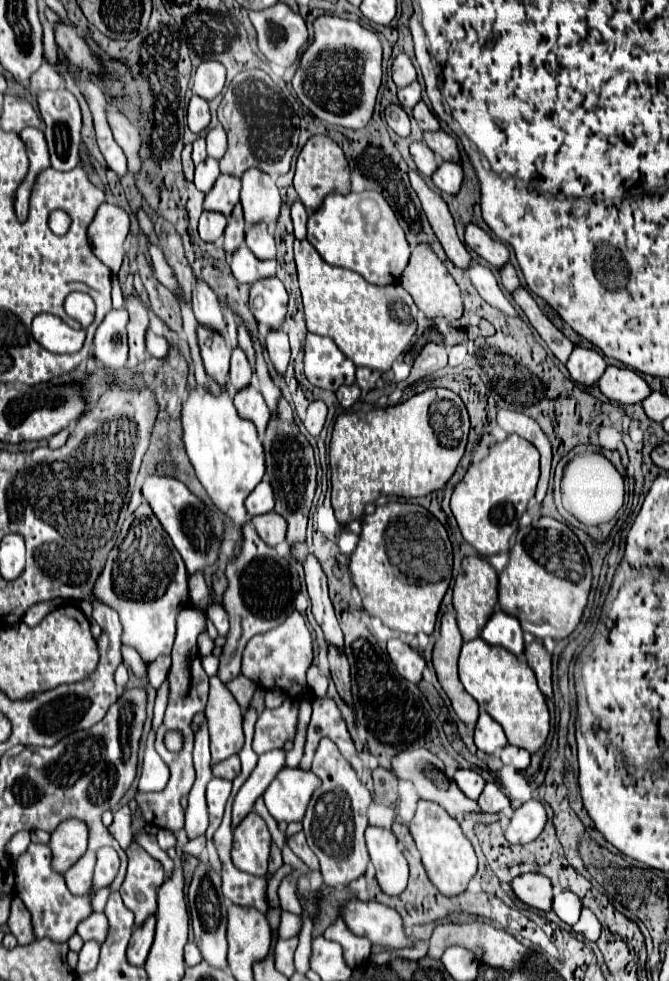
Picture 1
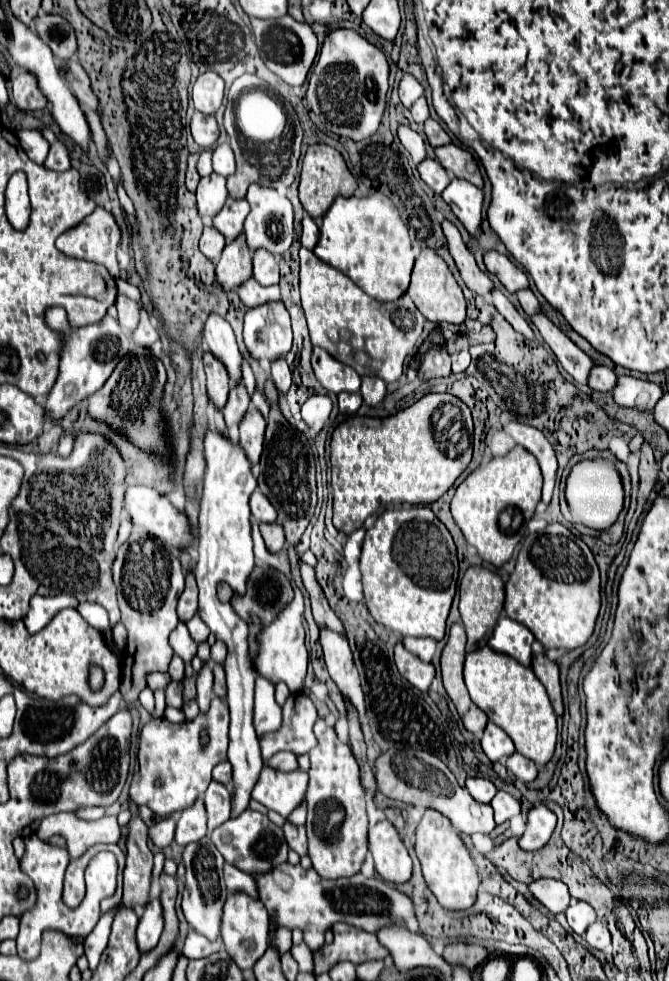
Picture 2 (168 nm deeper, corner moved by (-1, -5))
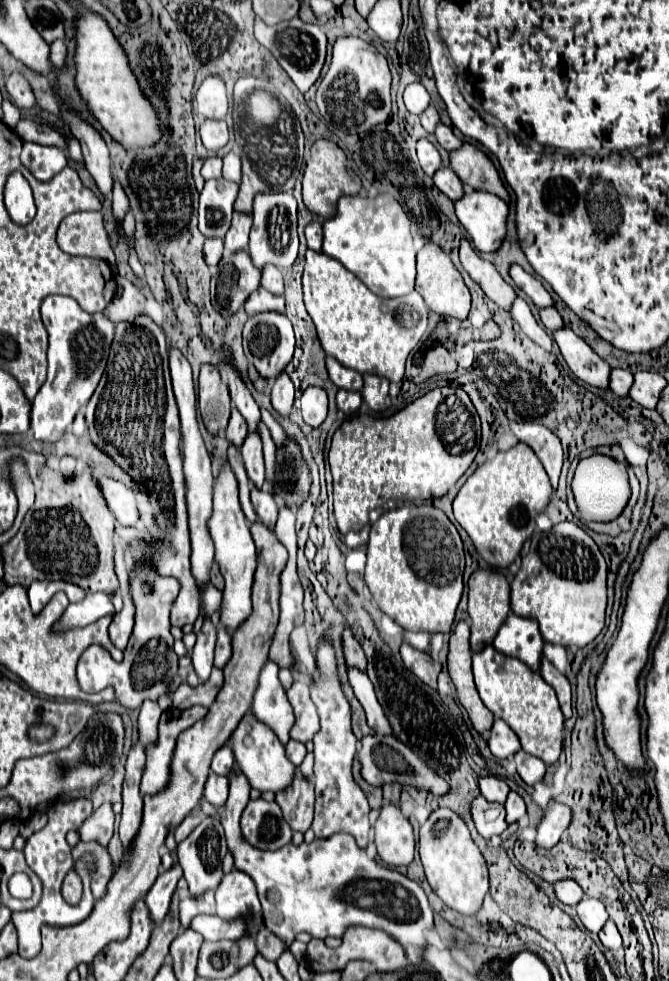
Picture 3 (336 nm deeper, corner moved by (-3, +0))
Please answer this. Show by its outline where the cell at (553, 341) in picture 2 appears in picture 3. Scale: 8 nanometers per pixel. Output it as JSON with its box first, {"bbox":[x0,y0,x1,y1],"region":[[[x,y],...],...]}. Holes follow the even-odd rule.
{"bbox":[554,327,612,387],"region":[[[562,327],[554,331],[554,341],[558,343],[564,361],[578,379],[594,387],[608,387],[608,373],[612,367],[600,359],[584,339],[580,339],[572,329]]]}

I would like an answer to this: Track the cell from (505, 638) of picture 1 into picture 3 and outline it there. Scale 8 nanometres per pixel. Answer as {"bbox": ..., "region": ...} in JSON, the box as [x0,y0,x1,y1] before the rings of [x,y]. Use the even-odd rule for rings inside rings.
{"bbox":[494,615,544,671],"region":[[[510,615],[494,639],[494,647],[500,653],[524,661],[534,671],[536,665],[540,665],[542,645],[544,639],[538,631],[536,621],[518,615]]]}

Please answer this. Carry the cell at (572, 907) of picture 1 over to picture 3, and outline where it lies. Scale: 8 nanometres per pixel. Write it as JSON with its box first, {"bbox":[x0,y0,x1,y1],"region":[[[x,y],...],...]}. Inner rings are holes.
{"bbox":[576,897,608,933],"region":[[[584,897],[576,905],[576,913],[578,913],[582,925],[590,933],[598,933],[602,929],[602,925],[606,923],[606,919],[608,919],[608,913],[606,913],[604,905],[598,899],[590,899],[590,897]]]}

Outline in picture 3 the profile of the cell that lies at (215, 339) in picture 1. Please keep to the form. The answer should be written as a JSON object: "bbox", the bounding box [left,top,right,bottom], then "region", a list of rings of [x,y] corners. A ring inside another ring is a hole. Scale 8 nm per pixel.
{"bbox":[198,363,230,435],"region":[[[204,363],[198,379],[198,409],[204,419],[206,429],[218,435],[230,417],[230,397],[228,387],[220,377],[218,367]]]}

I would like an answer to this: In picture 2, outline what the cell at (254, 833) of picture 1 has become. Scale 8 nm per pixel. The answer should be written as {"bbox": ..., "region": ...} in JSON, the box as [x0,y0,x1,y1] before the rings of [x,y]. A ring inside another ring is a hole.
{"bbox":[210,808,288,874],"region":[[[250,808],[244,810],[238,818],[232,818],[230,822],[224,822],[222,826],[214,828],[210,836],[226,862],[248,874],[268,872],[270,868],[286,862],[286,856],[288,856],[288,844],[284,840],[282,828],[270,822],[266,814],[260,814]]]}

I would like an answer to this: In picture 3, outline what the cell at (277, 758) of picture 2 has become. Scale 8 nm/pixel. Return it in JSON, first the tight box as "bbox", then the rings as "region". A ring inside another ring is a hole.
{"bbox":[286,739,306,765],"region":[[[292,739],[286,743],[286,757],[288,757],[294,765],[300,765],[302,759],[304,759],[304,755],[306,755],[306,747],[304,747],[302,743],[292,741]]]}

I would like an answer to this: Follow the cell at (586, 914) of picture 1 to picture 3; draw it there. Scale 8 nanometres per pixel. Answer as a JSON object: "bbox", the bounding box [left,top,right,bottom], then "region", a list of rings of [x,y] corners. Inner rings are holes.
{"bbox":[598,921,622,949],"region":[[[606,921],[604,929],[598,933],[598,937],[606,949],[620,949],[622,947],[622,937],[612,921]]]}

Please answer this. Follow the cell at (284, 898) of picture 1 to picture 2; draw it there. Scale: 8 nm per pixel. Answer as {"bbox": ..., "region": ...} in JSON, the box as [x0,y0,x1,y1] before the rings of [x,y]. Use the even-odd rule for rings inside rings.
{"bbox":[270,928,292,956],"region":[[[276,928],[274,934],[270,936],[270,946],[274,946],[280,956],[284,952],[288,952],[292,948],[292,934],[290,934],[290,930],[288,928]]]}

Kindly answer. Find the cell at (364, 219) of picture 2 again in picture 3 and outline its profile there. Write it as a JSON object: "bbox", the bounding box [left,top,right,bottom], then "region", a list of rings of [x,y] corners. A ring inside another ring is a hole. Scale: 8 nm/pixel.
{"bbox":[322,193,416,297],"region":[[[380,193],[374,199],[360,195],[340,197],[336,215],[324,221],[322,251],[338,259],[378,297],[402,297],[414,289],[416,249],[412,245],[410,219],[398,199],[388,193]]]}

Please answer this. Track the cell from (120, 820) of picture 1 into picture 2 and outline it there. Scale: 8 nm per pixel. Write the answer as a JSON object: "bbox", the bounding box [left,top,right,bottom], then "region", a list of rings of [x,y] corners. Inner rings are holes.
{"bbox":[38,812,120,858],"region":[[[60,812],[52,814],[42,820],[38,836],[54,836],[62,834],[66,838],[66,848],[70,852],[70,858],[78,858],[90,848],[92,844],[104,842],[104,844],[116,844],[120,840],[120,826],[116,822],[116,816],[102,816],[100,820],[80,820],[72,812]]]}

